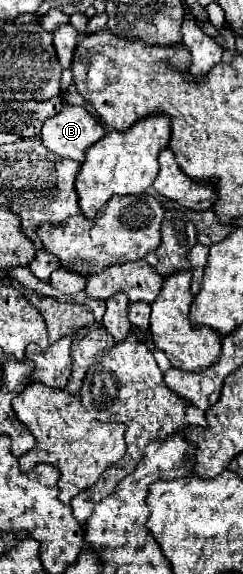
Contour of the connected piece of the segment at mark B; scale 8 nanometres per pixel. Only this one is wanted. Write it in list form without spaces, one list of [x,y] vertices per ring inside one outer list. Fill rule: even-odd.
[[[64,104],[56,116],[44,122],[40,138],[44,146],[60,158],[82,162],[86,148],[98,142],[104,134],[102,124],[88,110]]]

